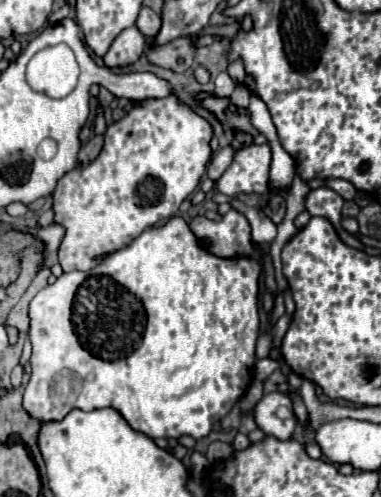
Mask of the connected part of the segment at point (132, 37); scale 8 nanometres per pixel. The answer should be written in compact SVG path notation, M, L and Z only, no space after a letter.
M128 27L110 45L108 53L104 55L104 67L108 69L128 67L142 57L144 47L146 47L144 35L136 27Z

